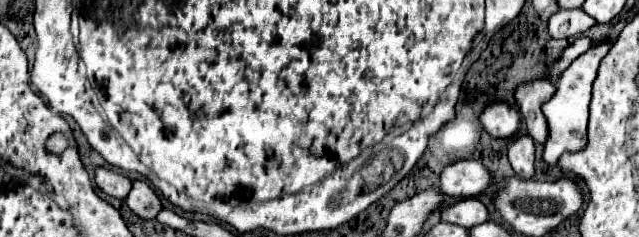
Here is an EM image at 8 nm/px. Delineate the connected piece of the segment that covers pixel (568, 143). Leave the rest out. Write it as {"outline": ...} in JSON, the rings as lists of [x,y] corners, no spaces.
{"outline":[[[601,41],[593,45],[589,51],[579,55],[567,71],[561,73],[561,77],[555,83],[555,95],[543,103],[543,115],[549,125],[549,137],[547,143],[543,145],[543,161],[547,165],[555,165],[557,159],[565,151],[579,151],[587,143],[587,117],[589,117],[589,101],[591,101],[591,85],[597,75],[597,67],[601,59],[609,53],[611,41]]]}

